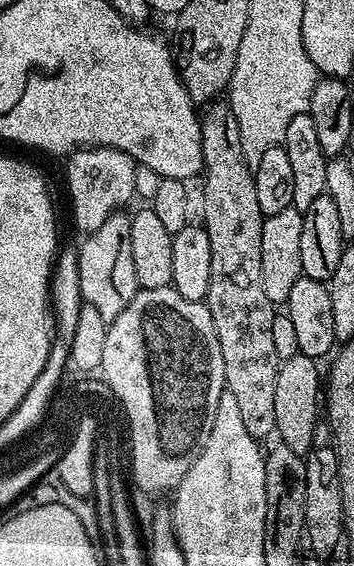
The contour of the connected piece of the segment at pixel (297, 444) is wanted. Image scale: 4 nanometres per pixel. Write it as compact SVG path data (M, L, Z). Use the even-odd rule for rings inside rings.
M297 354L283 359L275 377L275 435L292 453L306 456L313 447L315 429L323 411L323 371L318 360Z

